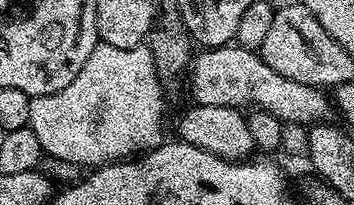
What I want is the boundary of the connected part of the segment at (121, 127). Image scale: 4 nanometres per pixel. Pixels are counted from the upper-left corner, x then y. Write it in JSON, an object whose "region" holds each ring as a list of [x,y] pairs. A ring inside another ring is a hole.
{"region":[[[101,42],[91,52],[91,56],[87,56],[87,64],[79,68],[79,76],[75,76],[75,80],[71,80],[67,88],[54,94],[30,97],[28,126],[33,129],[35,136],[39,136],[39,144],[46,155],[70,161],[80,168],[96,168],[111,162],[128,160],[144,154],[146,150],[154,150],[166,141],[167,134],[161,127],[161,121],[165,118],[165,102],[161,99],[161,89],[163,83],[153,61],[147,60],[144,45],[124,50]]]}

